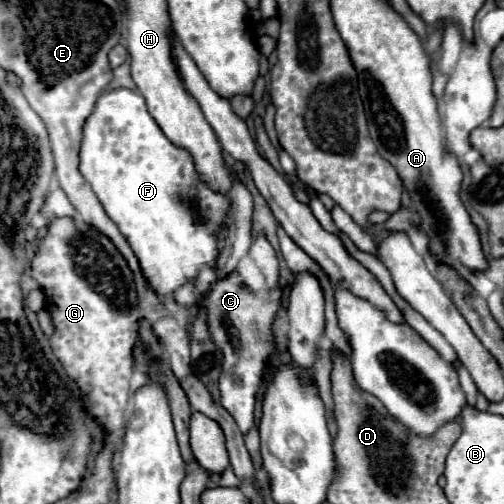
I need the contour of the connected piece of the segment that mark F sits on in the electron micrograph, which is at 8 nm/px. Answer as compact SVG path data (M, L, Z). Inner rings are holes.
M113 89L97 99L93 113L85 121L79 157L81 175L95 191L109 219L129 241L129 247L139 259L141 273L145 281L149 281L149 289L153 289L165 305L173 303L175 291L195 281L203 269L215 269L221 233L229 213L229 197L209 189L209 185L201 181L191 153L187 149L179 149L163 135L161 127L149 115L141 93L133 89Z

